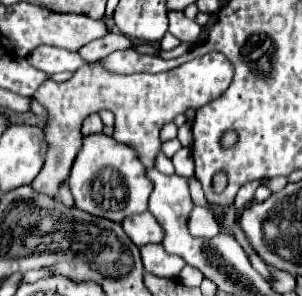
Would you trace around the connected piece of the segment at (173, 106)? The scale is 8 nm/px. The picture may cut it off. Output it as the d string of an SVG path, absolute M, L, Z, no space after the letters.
M207 53L203 57L195 57L193 61L183 63L165 73L135 73L135 75L111 75L105 73L99 65L81 67L73 79L57 83L49 81L39 87L34 98L47 109L45 123L45 139L47 139L47 155L43 171L31 183L33 191L39 195L57 197L57 191L69 179L71 165L81 149L81 123L91 113L99 113L101 109L109 109L115 113L115 131L113 137L119 143L127 143L135 147L141 155L143 165L149 169L155 167L157 153L161 151L159 129L163 123L173 121L177 115L185 113L189 107L199 109L203 103L217 99L231 83L231 63L223 59L219 53Z

